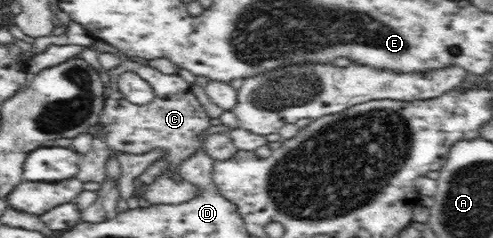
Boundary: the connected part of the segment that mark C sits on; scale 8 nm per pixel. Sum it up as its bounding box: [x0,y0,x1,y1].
[74,40,210,182]

